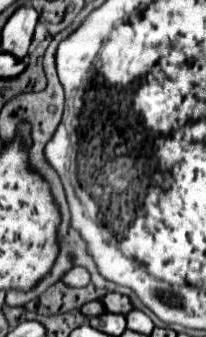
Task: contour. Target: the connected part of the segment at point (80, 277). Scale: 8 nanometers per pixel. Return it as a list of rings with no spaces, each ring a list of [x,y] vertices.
[[[75,266],[75,268],[71,268],[71,272],[67,272],[63,282],[69,286],[75,286],[75,288],[81,288],[81,286],[87,286],[91,282],[91,274],[83,266]]]

